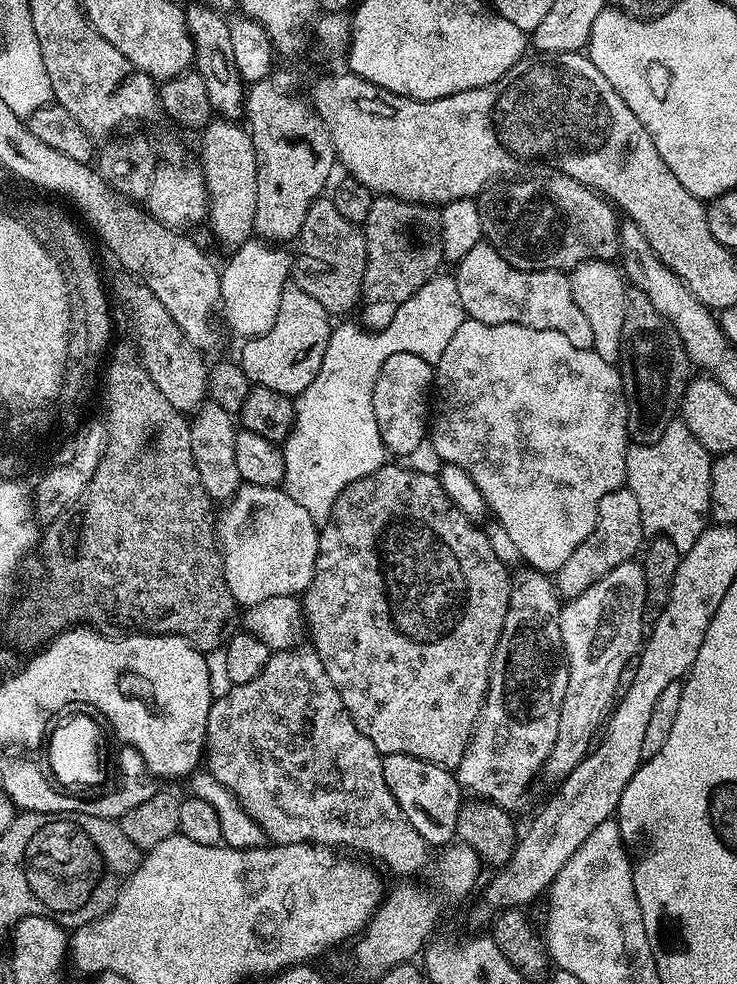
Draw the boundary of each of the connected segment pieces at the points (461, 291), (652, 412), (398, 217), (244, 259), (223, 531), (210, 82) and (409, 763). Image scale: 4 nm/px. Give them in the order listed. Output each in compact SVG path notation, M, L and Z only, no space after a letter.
M481 242L466 254L455 265L454 275L458 286L458 298L462 298L462 306L467 319L486 322L487 324L517 324L518 326L530 326L534 330L558 330L558 334L566 334L566 338L578 350L586 350L592 347L594 334L590 331L590 325L582 310L578 310L578 302L574 302L574 294L570 290L568 276L554 270L538 270L527 272L518 270L494 250L494 246L487 242Z
M628 286L626 294L626 318L622 322L622 342L620 343L620 359L618 367L624 397L626 398L626 410L628 411L628 438L632 444L650 444L658 442L662 434L666 433L667 426L672 420L677 419L680 410L680 399L690 379L690 361L686 350L682 346L682 338L674 330L674 326L658 310L654 310L650 298L642 290Z
M378 196L372 201L370 212L363 225L366 241L367 264L363 275L363 297L372 302L395 306L406 301L422 288L431 276L441 271L444 251L440 241L440 213L435 207L410 203L391 196Z
M249 238L231 253L232 261L223 265L220 274L219 315L224 315L224 324L239 338L251 338L266 334L278 318L278 306L282 294L289 287L293 257L288 256L284 246L265 242L259 238Z
M241 483L232 499L223 505L224 508L219 509L218 519L215 521L218 533L218 543L220 546L220 554L224 557L224 577L226 578L226 586L230 590L230 594L236 599L237 605L241 609L247 610L253 608L258 602L266 602L266 598L278 598L279 596L299 597L310 586L310 582L314 578L314 562L318 558L318 542L320 534L318 531L317 521L310 518L310 514L306 514L306 510L302 510L302 506L298 506L298 502L294 502L294 498L290 498L290 494L285 492L283 487L277 486L270 488L268 486L254 486L253 484Z
M207 3L187 5L184 17L188 23L188 32L194 42L196 59L194 71L206 82L206 94L210 94L210 106L217 117L239 121L245 115L244 102L246 85L234 66L234 45L230 43L232 29L229 21L224 21L219 11L209 8Z
M389 752L380 761L382 774L386 778L386 786L390 794L394 794L394 802L402 810L402 814L418 830L424 843L429 846L447 846L453 843L456 836L456 823L460 821L462 805L460 796L462 789L455 775L449 769L426 762L422 758L414 758L410 754Z

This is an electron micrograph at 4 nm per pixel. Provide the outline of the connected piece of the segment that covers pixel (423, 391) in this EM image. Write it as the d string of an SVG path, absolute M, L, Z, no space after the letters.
M390 354L390 358L386 358L386 362L382 362L382 370L378 374L378 378L374 382L374 418L378 418L378 434L382 434L382 442L385 449L389 453L392 452L396 456L408 456L411 452L416 452L420 448L420 443L425 443L426 437L430 432L430 393L434 388L434 368L429 361L423 360L418 354Z

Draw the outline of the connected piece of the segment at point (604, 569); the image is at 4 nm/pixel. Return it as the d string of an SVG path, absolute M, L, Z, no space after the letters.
M628 487L606 494L606 498L598 502L596 509L598 518L590 538L586 538L586 542L582 542L582 546L578 546L578 550L574 550L574 554L570 554L559 572L555 573L556 590L561 597L571 598L582 594L582 590L594 586L598 578L606 578L606 574L610 574L614 566L622 566L622 562L633 559L645 543L637 499Z

